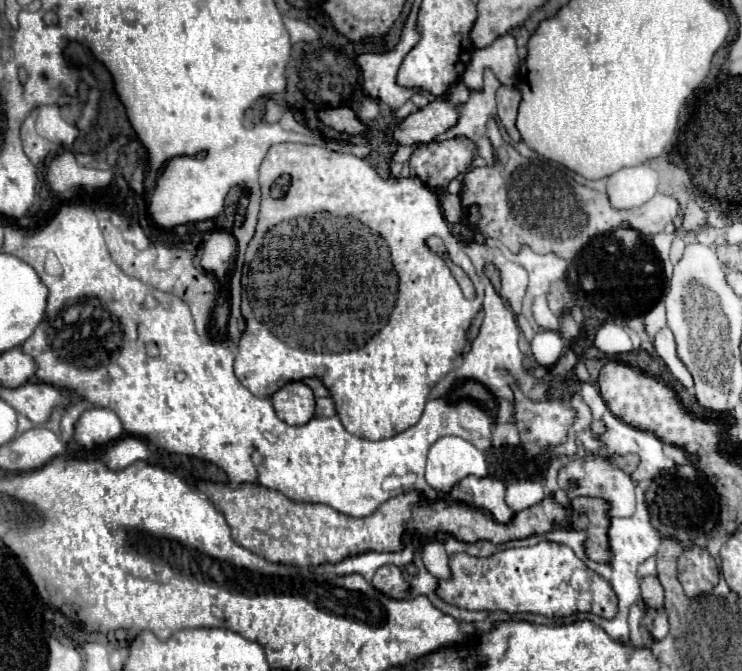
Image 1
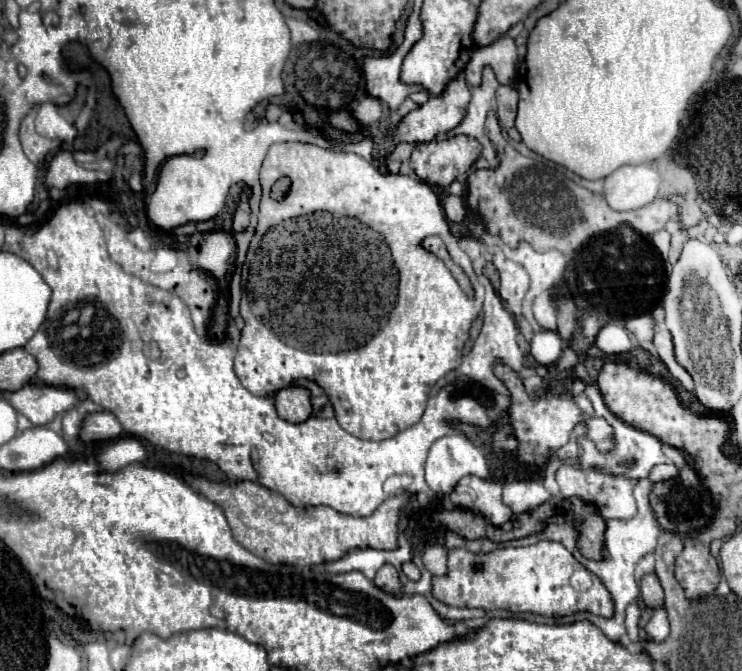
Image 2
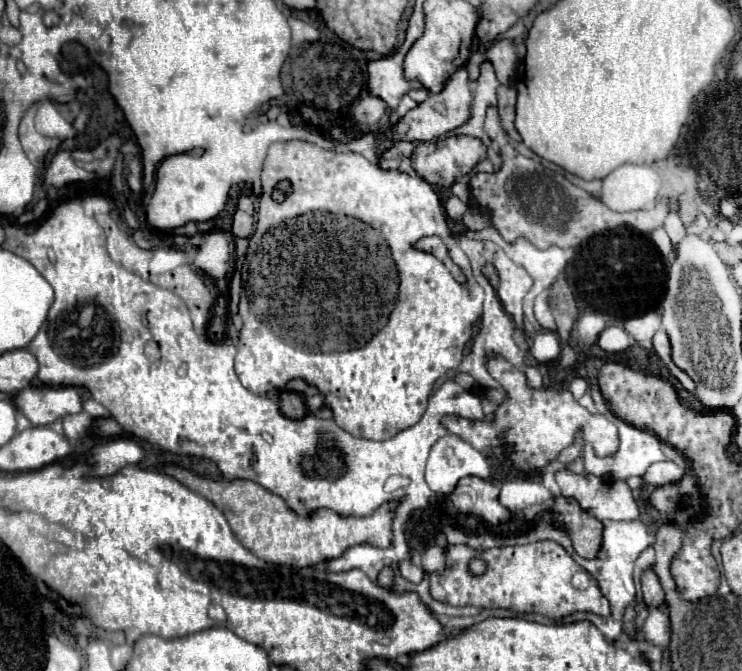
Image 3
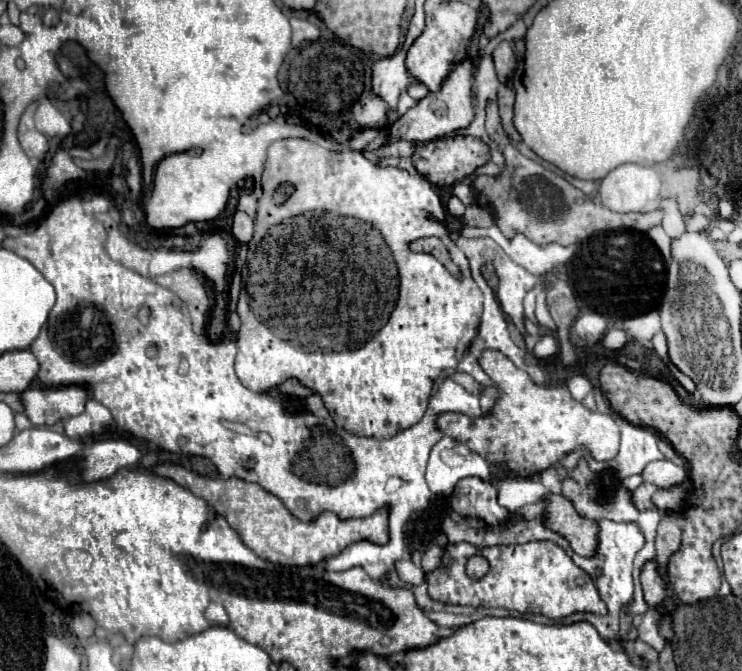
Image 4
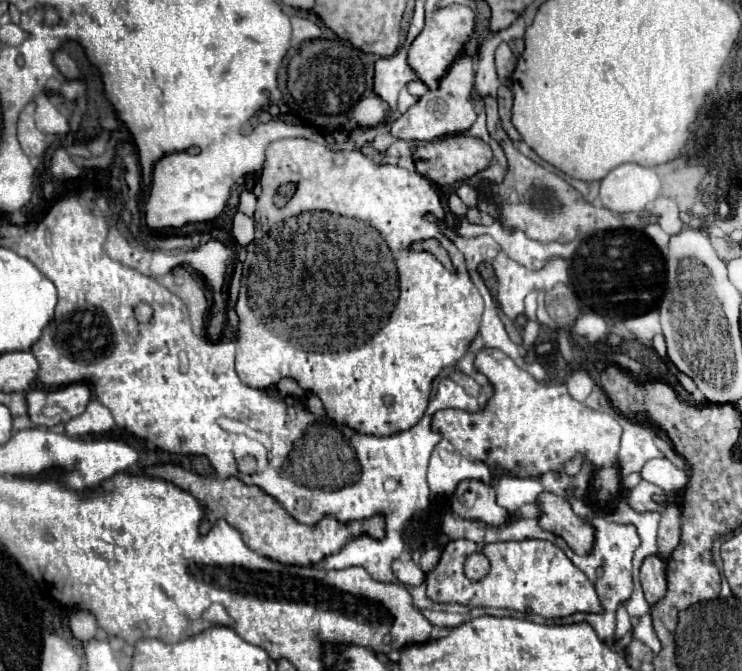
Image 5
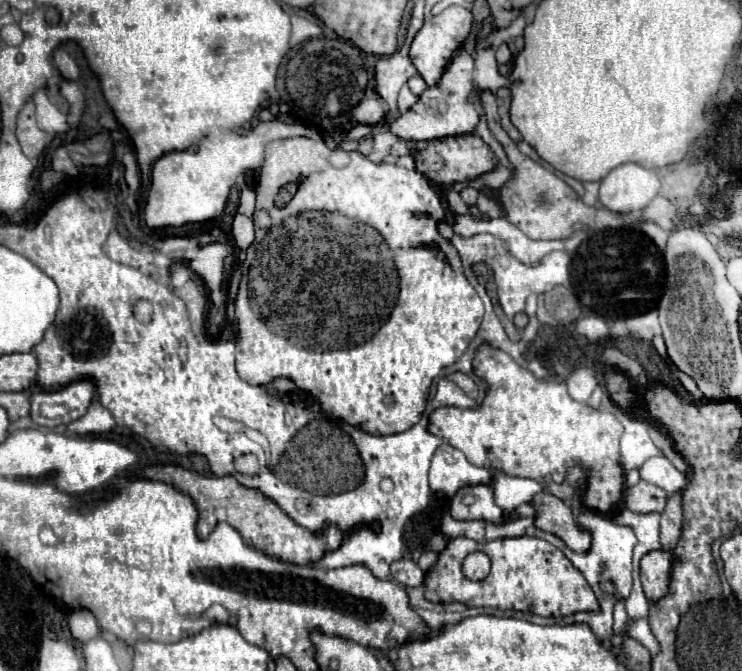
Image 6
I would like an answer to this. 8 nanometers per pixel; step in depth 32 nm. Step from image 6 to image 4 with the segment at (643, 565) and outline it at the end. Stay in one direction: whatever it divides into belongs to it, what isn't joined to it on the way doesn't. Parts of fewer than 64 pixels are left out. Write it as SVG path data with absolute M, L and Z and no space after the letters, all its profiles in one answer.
M648 560L640 572L640 582L644 590L644 598L648 606L658 606L666 598L666 584L660 574L660 564L656 560Z

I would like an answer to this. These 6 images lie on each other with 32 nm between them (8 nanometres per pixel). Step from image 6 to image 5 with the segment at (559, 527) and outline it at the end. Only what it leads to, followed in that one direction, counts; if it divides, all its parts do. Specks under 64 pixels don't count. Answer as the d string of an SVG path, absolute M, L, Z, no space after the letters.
M542 492L538 496L536 504L540 506L538 524L544 530L554 532L556 536L564 538L566 544L580 556L584 556L592 550L592 540L594 540L592 526L584 524L572 512L572 506L564 498L550 494L550 492Z

